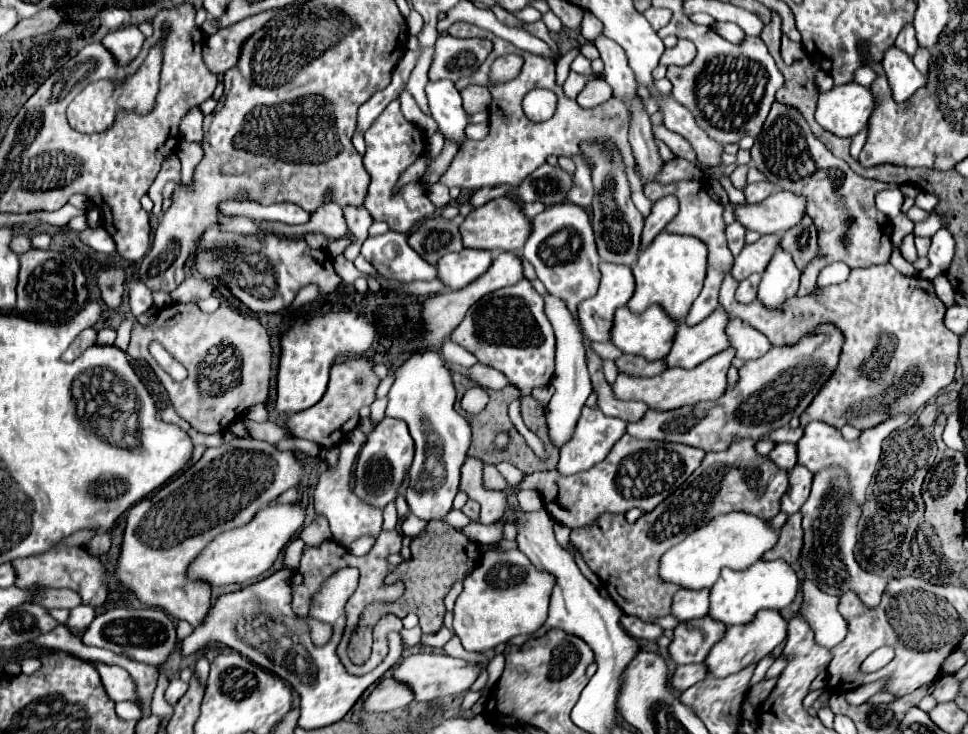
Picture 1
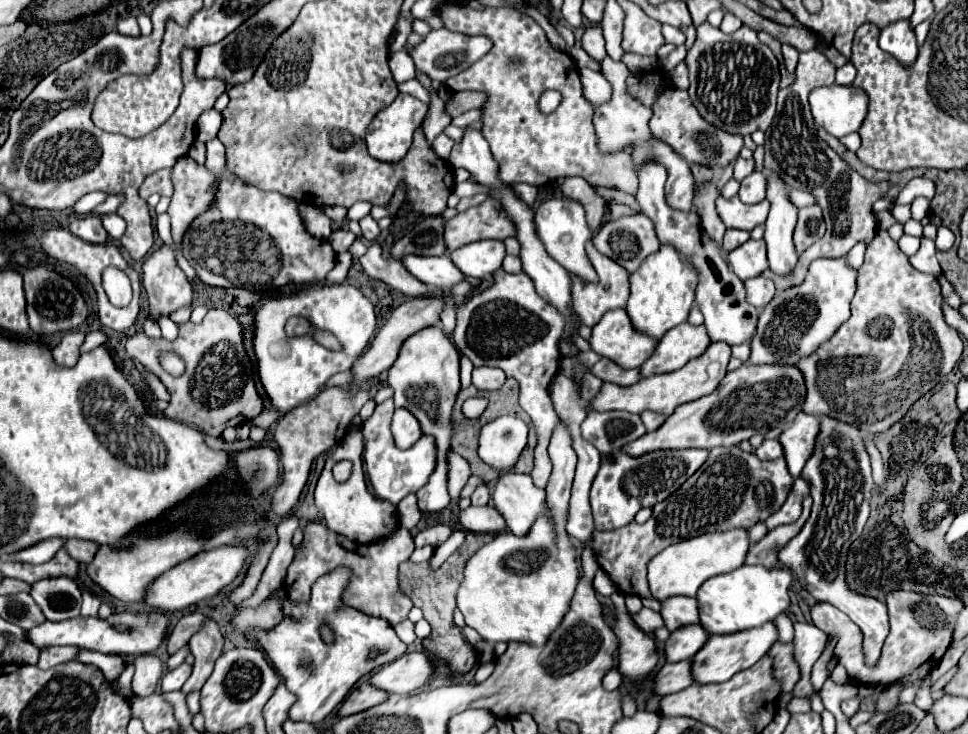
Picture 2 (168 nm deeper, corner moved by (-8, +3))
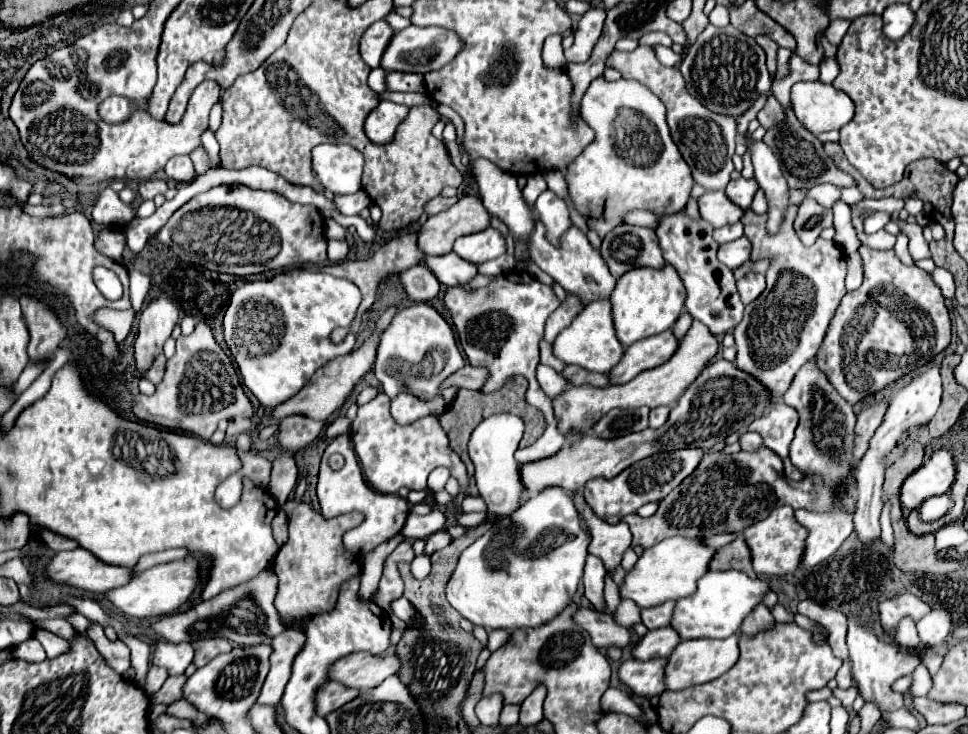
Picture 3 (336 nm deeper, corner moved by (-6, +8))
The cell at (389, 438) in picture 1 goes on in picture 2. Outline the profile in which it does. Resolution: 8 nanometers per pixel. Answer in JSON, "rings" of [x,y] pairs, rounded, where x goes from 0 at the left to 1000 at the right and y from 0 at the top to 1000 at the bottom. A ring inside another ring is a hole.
{"rings":[[[408,557],[404,587],[406,587],[406,595],[408,595],[408,606],[412,612],[423,612],[437,593],[433,574],[420,557]]]}

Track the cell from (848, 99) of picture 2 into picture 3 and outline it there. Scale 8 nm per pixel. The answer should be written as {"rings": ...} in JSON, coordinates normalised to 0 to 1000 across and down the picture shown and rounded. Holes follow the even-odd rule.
{"rings":[[[825,112],[817,120],[821,158],[840,183],[869,177],[881,161],[881,136],[852,112]]]}

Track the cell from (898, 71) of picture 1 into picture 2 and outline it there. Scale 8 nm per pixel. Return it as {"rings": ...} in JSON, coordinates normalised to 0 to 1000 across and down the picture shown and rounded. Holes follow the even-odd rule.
{"rings":[[[939,26],[923,29],[920,34],[910,40],[908,61],[912,69],[918,69],[923,78],[931,83],[931,89],[941,89],[947,78],[947,53],[945,42],[939,34]]]}

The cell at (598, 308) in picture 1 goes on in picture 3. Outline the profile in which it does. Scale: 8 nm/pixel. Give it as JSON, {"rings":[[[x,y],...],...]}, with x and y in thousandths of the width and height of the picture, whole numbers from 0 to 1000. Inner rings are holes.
{"rings":[[[555,302],[553,316],[549,322],[549,351],[561,371],[565,371],[573,384],[577,384],[588,401],[596,403],[600,414],[608,414],[611,409],[629,409],[637,387],[637,379],[631,376],[627,357],[623,354],[619,341],[611,335],[606,322],[596,308],[594,313],[586,313],[580,324],[580,335],[573,338],[571,332],[565,330],[561,305]]]}

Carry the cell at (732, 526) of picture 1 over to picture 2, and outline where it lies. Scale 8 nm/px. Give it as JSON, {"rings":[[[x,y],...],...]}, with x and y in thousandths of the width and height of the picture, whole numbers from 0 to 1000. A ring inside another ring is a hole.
{"rings":[[[755,721],[749,726],[730,726],[730,729],[722,729],[722,732],[691,743],[687,751],[679,753],[670,764],[668,789],[670,789],[673,813],[679,816],[681,822],[685,822],[689,813],[697,813],[697,811],[718,813],[724,794],[730,792],[732,786],[747,783],[747,781],[753,781],[753,778],[765,772],[774,743],[776,743],[776,737],[772,734],[770,721]]]}

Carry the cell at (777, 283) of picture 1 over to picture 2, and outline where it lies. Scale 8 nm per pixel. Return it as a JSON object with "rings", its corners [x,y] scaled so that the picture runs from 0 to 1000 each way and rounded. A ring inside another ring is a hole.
{"rings":[[[796,236],[792,241],[792,274],[796,277],[790,301],[790,331],[796,369],[815,375],[823,358],[819,337],[819,312],[823,304],[823,282],[815,274],[815,255],[807,241]]]}

